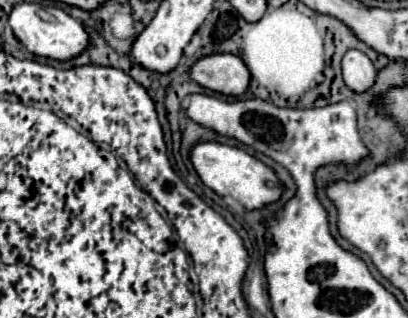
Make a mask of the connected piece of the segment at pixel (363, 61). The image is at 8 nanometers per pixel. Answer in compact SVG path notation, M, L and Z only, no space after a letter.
M348 50L342 58L342 74L348 88L356 92L364 92L374 84L376 68L370 58L360 50Z

